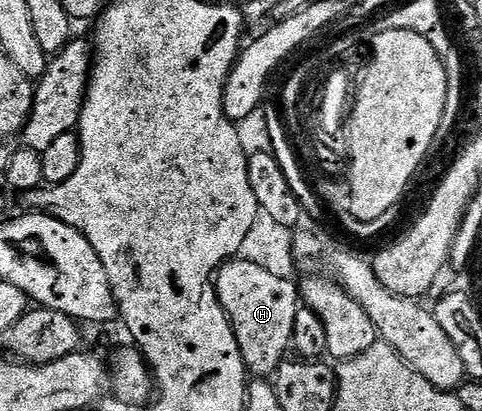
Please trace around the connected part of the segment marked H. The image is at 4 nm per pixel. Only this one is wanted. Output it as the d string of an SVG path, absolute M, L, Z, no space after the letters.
M234 258L217 269L215 287L239 342L248 375L253 378L272 377L286 359L285 351L288 353L291 348L295 314L299 307L298 285L292 279L274 276L255 262Z

